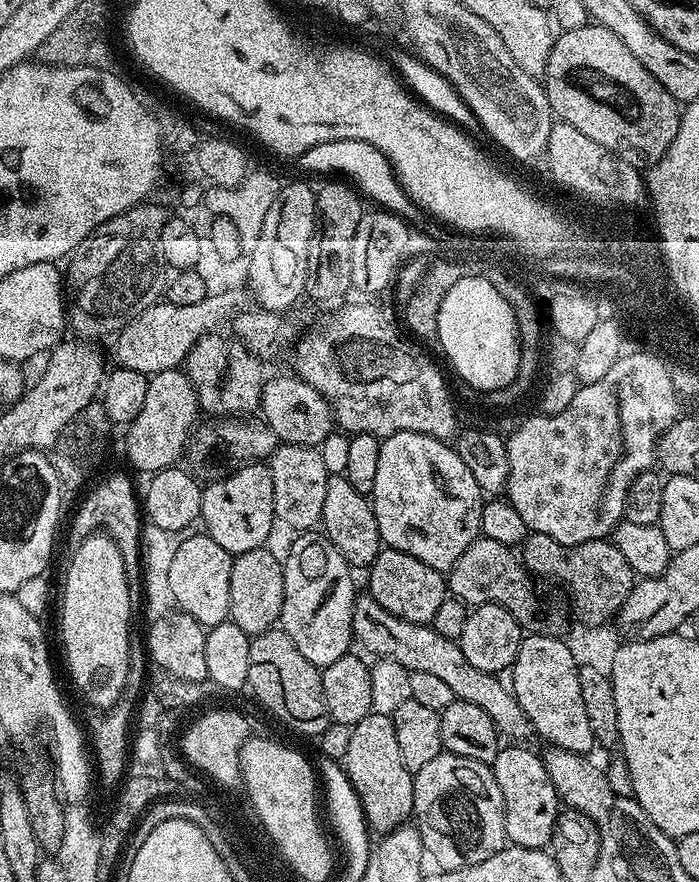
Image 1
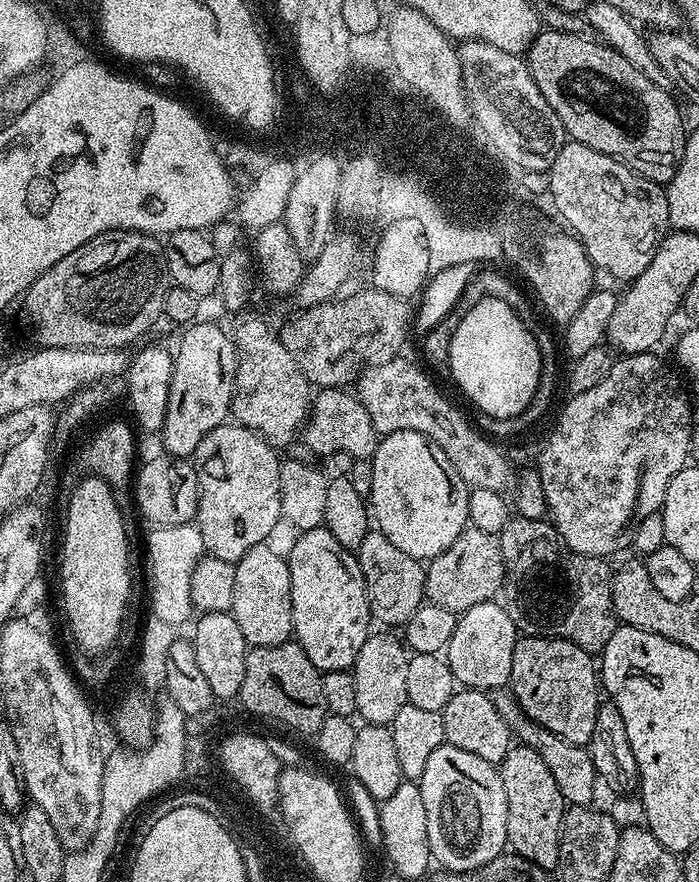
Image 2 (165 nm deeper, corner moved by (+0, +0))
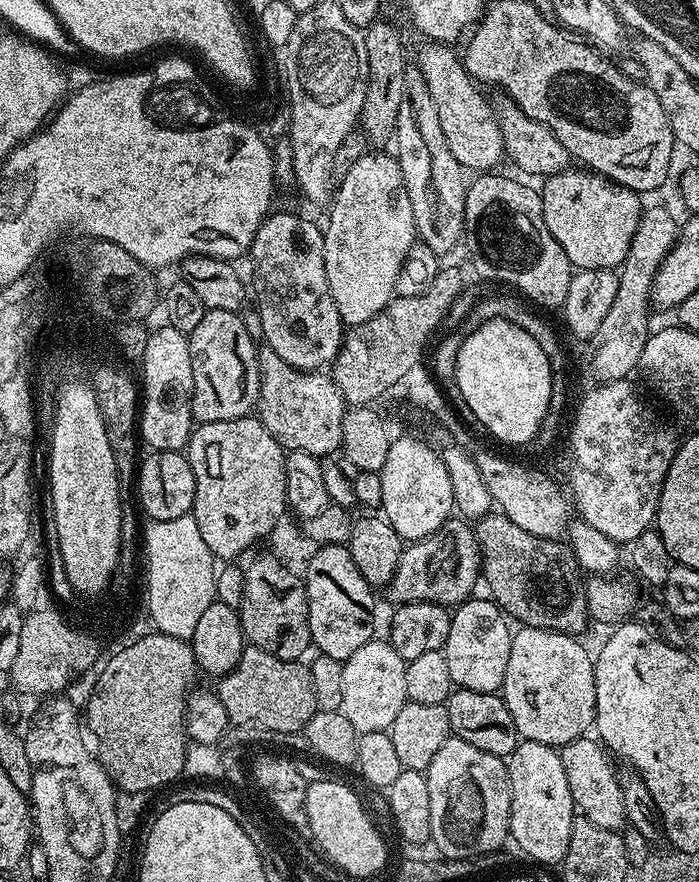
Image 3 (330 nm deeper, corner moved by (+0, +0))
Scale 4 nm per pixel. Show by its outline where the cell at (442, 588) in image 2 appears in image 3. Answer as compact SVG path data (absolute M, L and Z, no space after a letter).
M449 518L434 534L411 541L405 547L386 593L396 606L410 604L413 600L459 606L475 593L472 591L481 580L480 543L476 541L473 525L463 518Z

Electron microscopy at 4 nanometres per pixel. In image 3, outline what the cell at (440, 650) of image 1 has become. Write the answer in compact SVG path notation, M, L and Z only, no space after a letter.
M588 739L572 740L559 749L562 767L566 770L566 780L570 782L570 794L576 803L577 813L583 819L594 822L594 826L620 832L627 821L626 805L622 802L620 777L617 769L612 769L613 761L599 739Z

